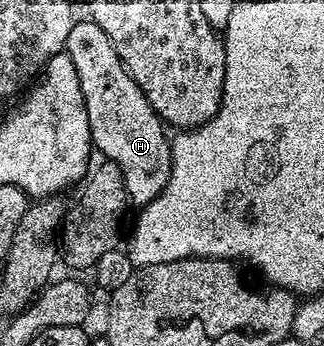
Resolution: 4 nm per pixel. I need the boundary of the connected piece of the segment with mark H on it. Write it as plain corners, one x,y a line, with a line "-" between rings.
92,19
74,20
71,35
67,35
64,52
71,55
71,63
75,63
75,71
79,75
79,87
83,87
83,99
87,107
87,119
91,127
91,139
94,150
106,161
114,161
123,171
125,189
129,193
129,200
137,207
154,201
167,187
171,175
171,137
165,134
166,126
157,112
147,103
143,91
131,79
123,59
119,59
119,51
115,51
115,43

